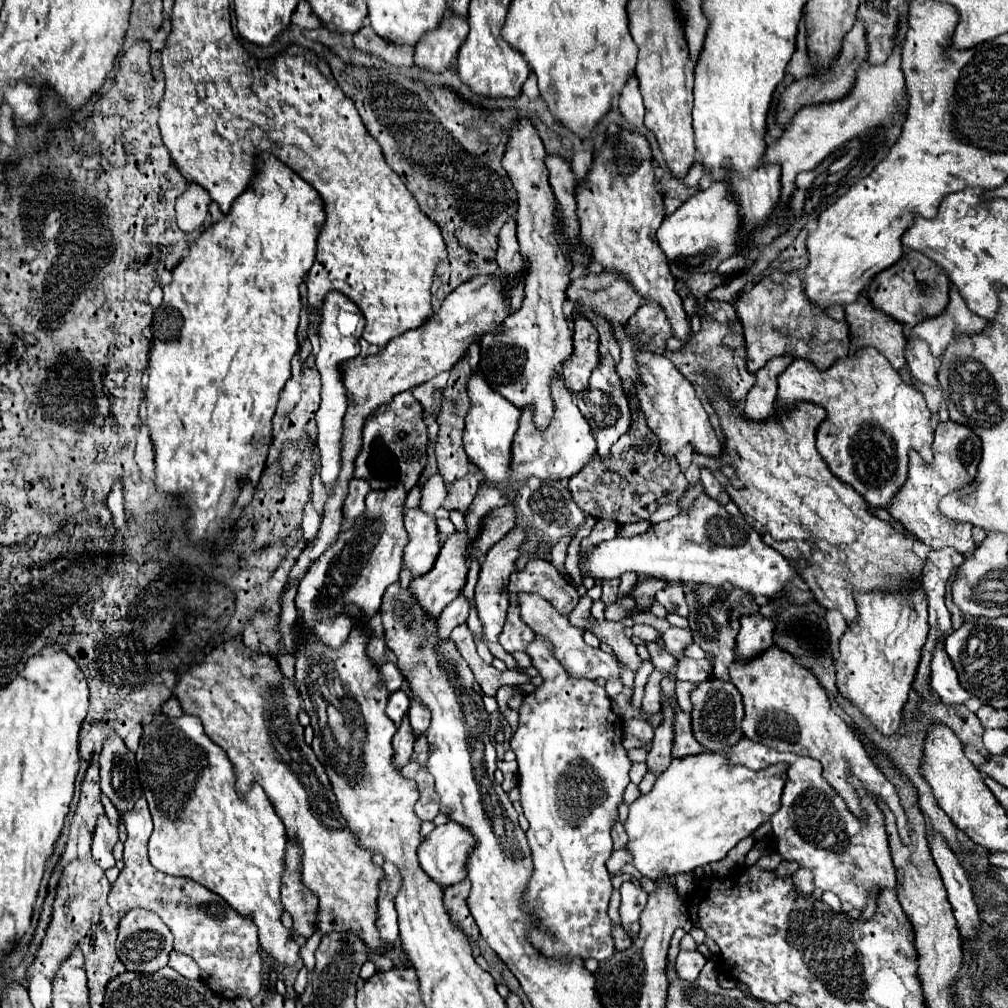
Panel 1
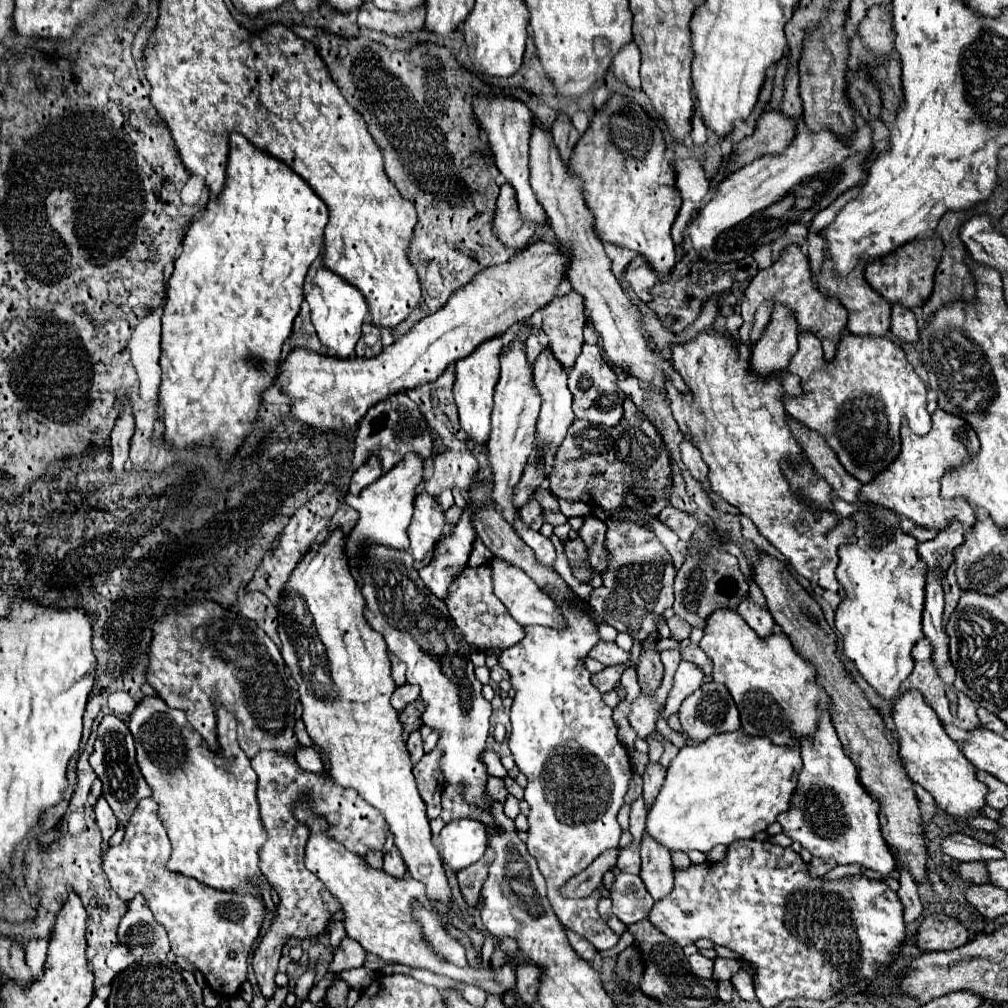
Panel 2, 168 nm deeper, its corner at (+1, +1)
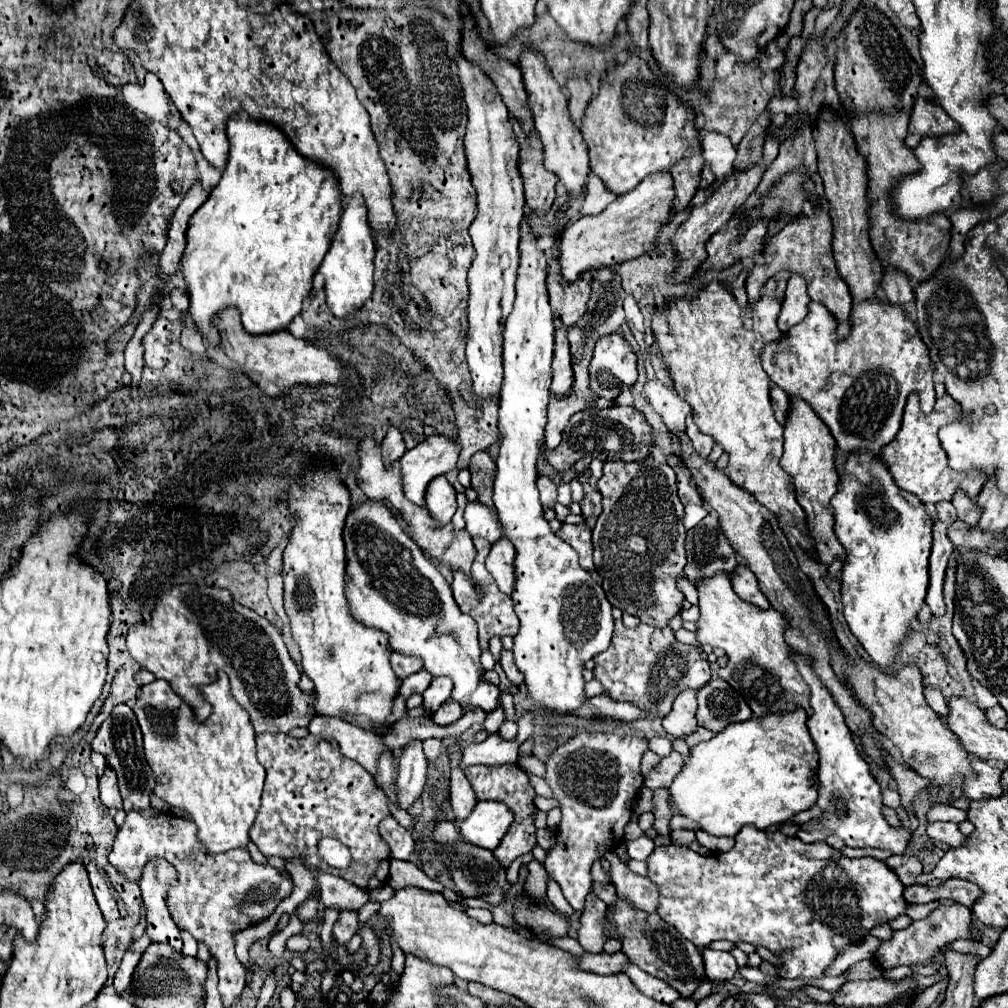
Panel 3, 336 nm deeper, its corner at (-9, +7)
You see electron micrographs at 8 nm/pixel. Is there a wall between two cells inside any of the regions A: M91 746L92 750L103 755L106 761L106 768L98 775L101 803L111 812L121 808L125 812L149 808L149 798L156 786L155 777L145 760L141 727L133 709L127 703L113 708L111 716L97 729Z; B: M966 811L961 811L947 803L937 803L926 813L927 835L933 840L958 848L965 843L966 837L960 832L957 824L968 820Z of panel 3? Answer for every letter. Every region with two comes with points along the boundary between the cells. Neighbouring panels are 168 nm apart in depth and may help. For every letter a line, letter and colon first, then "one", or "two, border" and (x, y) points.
A: two, border (106, 763), (116, 775), (122, 808)
B: two, border (928, 823), (947, 820), (953, 821), (956, 824)

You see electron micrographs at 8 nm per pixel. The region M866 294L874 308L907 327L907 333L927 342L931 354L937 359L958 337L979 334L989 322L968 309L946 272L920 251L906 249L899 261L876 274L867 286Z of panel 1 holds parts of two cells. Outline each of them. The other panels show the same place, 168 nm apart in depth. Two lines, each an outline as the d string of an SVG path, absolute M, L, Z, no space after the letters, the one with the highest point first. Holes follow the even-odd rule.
M906 249L899 261L876 274L867 286L866 294L874 308L910 329L923 319L944 311L948 305L950 287L950 278L938 263L920 251Z
M951 284L948 305L944 311L935 317L923 319L908 329L907 333L927 342L931 354L939 359L945 354L950 343L964 334L979 334L988 322L988 319L983 319L968 309L958 288Z

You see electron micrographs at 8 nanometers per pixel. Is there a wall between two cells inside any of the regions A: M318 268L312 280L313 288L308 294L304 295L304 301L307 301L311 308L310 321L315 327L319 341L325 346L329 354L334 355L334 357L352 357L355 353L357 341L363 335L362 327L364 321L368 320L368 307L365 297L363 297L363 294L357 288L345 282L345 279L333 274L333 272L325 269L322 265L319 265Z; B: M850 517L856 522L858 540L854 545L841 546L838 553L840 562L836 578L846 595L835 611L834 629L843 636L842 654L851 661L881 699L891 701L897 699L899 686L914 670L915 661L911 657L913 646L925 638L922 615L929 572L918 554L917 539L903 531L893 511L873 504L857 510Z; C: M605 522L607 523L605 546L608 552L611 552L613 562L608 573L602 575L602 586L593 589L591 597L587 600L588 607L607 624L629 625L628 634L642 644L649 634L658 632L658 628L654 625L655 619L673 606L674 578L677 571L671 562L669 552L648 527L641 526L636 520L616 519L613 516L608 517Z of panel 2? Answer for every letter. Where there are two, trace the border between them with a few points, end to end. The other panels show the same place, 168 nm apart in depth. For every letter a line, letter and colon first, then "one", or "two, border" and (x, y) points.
A: one
B: one
C: one

